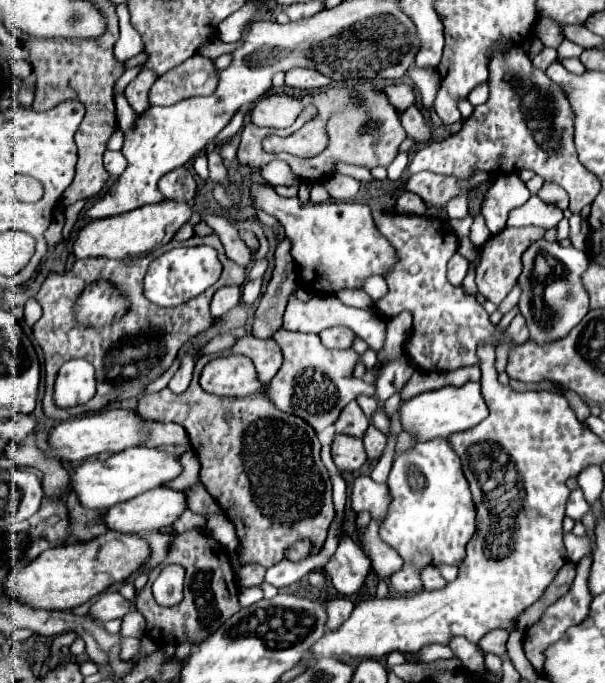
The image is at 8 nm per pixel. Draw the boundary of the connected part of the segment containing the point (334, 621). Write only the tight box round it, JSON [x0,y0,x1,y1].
[326,598,354,630]

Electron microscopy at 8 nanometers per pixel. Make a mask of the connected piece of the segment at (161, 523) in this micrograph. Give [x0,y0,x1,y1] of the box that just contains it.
[106,488,186,532]

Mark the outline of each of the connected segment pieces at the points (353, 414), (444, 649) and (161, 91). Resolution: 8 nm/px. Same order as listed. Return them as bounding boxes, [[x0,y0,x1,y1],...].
[[337,402,368,438],[417,644,455,663],[150,54,218,106]]

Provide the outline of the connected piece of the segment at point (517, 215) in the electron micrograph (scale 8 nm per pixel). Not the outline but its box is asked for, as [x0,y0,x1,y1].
[506,196,562,230]

